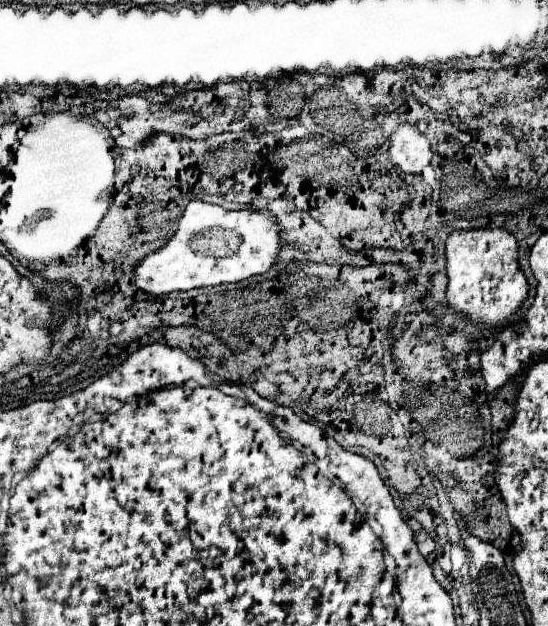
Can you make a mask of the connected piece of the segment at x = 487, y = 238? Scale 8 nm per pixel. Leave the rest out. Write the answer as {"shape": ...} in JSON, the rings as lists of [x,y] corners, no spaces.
{"shape":[[[504,228],[454,230],[446,238],[446,304],[466,324],[502,326],[528,298],[528,280],[518,264],[518,240]]]}

